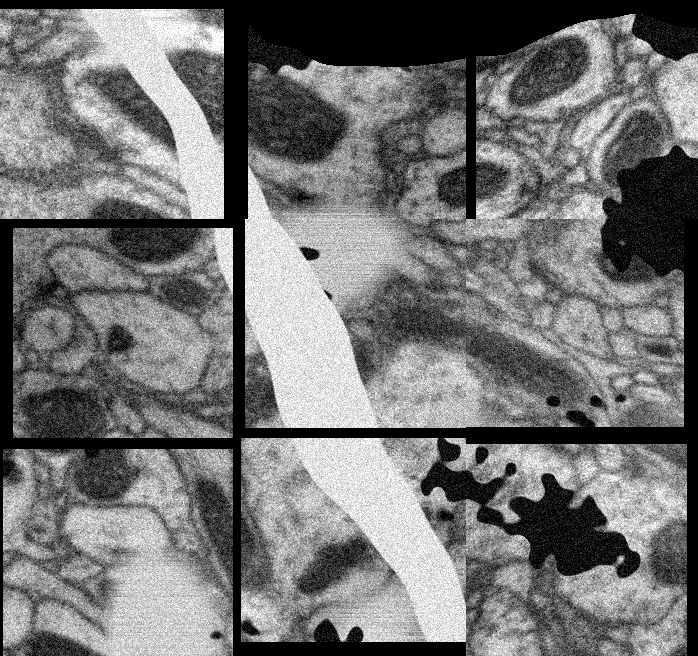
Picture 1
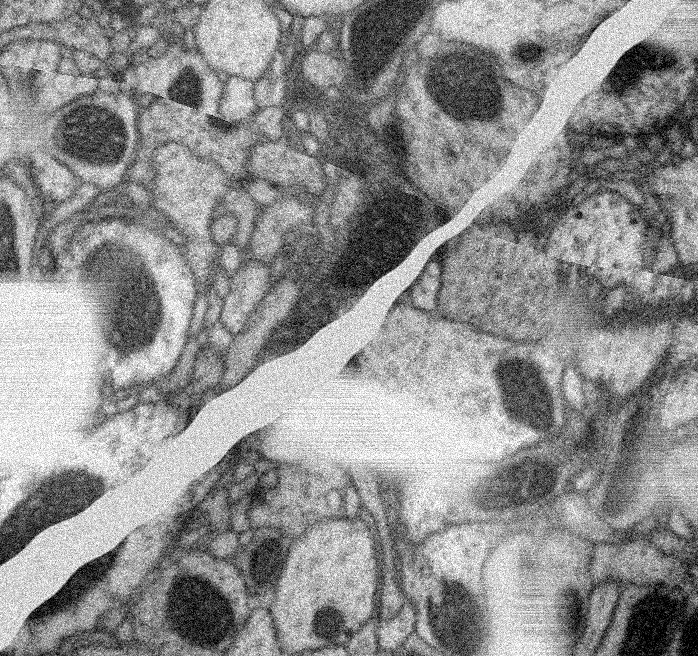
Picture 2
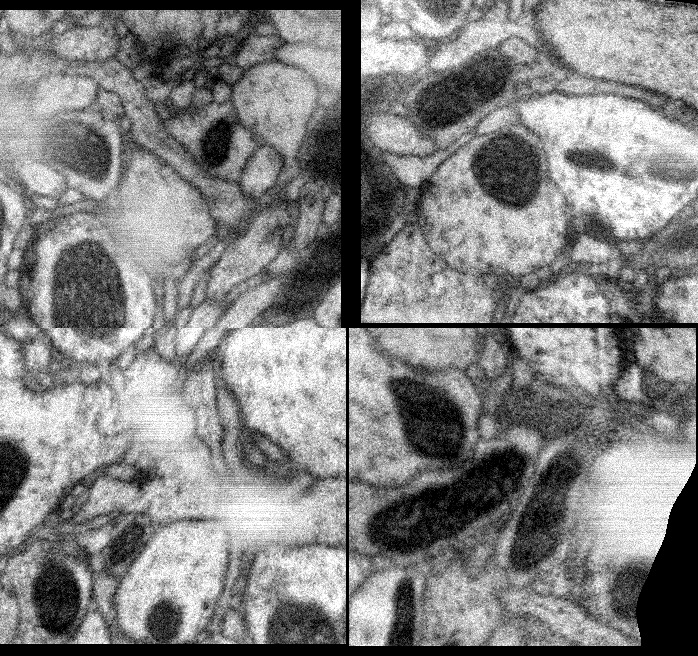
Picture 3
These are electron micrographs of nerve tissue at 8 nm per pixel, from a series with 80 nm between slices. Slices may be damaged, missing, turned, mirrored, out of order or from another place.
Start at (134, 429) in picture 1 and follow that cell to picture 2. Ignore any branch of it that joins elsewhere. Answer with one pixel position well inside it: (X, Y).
(390, 635)

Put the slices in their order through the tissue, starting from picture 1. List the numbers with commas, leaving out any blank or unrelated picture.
1, 2, 3

